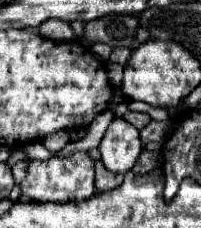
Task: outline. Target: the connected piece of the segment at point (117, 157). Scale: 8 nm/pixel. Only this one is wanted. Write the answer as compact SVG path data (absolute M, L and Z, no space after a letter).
M121 116L113 118L99 144L99 152L107 170L127 172L133 168L141 152L139 132L133 126L129 126L129 122Z

